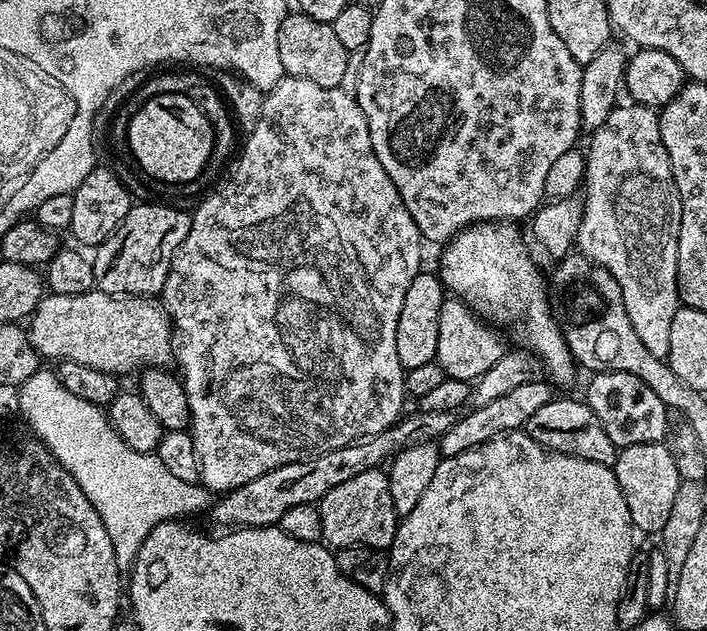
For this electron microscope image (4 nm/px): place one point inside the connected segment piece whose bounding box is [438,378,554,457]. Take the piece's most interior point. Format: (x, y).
(482, 424)

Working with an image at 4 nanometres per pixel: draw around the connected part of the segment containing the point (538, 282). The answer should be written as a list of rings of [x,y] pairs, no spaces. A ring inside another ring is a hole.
[[[515,223],[469,224],[443,245],[438,275],[453,297],[469,305],[485,321],[516,324],[516,336],[523,347],[542,365],[553,385],[568,384],[578,373],[560,324],[553,315],[546,276],[532,261]]]

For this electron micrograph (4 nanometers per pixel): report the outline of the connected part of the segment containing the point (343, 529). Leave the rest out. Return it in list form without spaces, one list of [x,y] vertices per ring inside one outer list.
[[[380,468],[366,470],[366,474],[354,474],[354,478],[341,482],[320,500],[323,543],[333,549],[346,546],[370,546],[387,550],[392,547],[398,517],[394,510],[394,498],[390,498],[390,482],[387,471]]]

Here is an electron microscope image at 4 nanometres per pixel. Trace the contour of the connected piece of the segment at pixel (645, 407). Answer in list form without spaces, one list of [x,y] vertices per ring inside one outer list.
[[[597,372],[591,379],[586,403],[590,410],[594,410],[598,422],[602,422],[606,435],[610,437],[610,442],[614,442],[616,449],[638,446],[638,442],[658,444],[667,437],[670,409],[654,390],[650,390],[650,386],[646,386],[646,382],[642,382],[642,378],[621,372]]]

